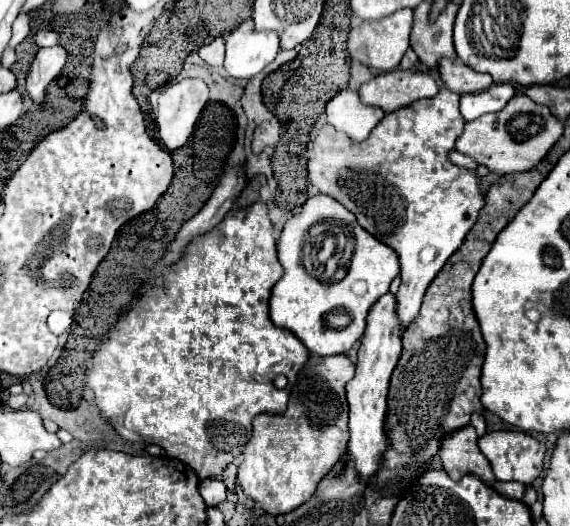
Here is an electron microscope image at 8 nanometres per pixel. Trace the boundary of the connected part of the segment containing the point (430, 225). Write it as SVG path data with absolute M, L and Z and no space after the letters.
M440 90L434 98L390 112L370 138L358 144L328 124L312 140L310 184L344 204L368 234L398 254L402 286L396 298L404 326L418 316L428 284L462 246L484 206L476 170L458 168L448 158L464 128L458 98L450 90Z

